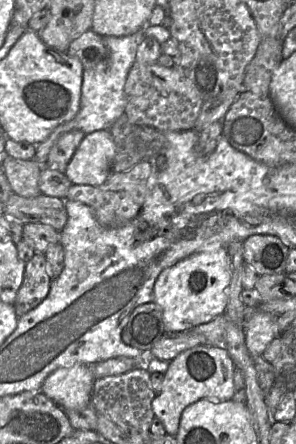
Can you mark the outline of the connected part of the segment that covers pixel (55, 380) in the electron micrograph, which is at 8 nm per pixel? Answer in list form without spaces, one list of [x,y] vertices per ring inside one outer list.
[[[77,363],[72,367],[58,368],[44,380],[41,391],[63,410],[83,409],[90,405],[95,380],[92,366]]]

